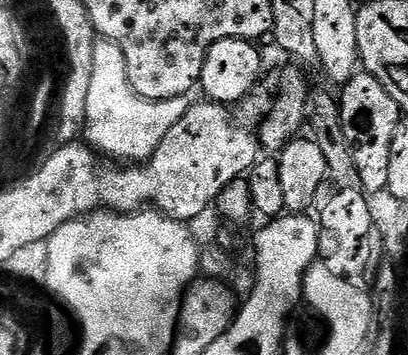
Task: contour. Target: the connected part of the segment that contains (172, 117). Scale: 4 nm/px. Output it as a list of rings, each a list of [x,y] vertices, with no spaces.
[[[104,40],[95,42],[85,122],[87,137],[89,136],[87,142],[94,151],[102,155],[105,153],[105,156],[113,160],[140,164],[156,152],[163,136],[167,136],[167,132],[171,132],[171,128],[183,120],[190,105],[188,97],[156,102],[139,96],[139,92],[131,88],[131,80],[127,76],[127,60],[123,60],[119,44]]]

